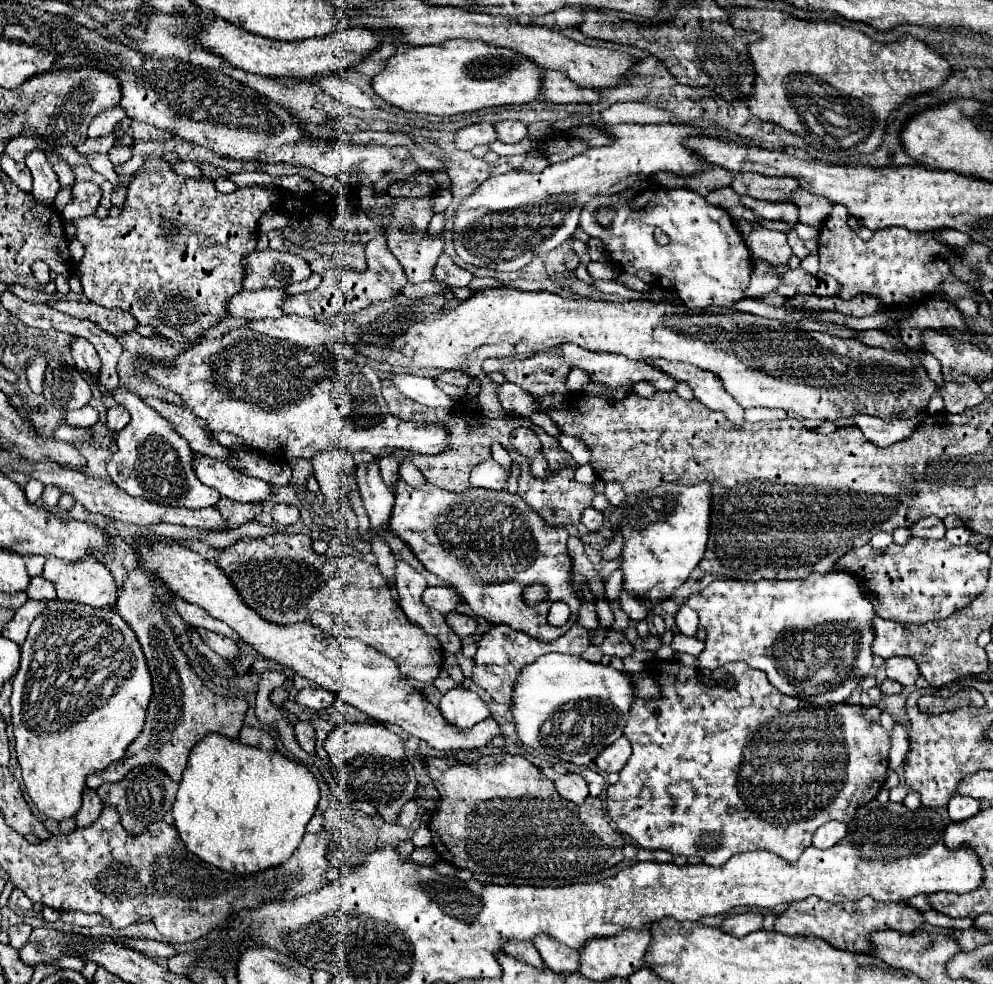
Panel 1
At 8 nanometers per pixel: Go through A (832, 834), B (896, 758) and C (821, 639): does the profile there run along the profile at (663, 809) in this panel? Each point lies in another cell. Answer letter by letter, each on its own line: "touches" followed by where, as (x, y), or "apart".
A: touches (823, 824)
B: touches (890, 748)
C: touches (775, 686)

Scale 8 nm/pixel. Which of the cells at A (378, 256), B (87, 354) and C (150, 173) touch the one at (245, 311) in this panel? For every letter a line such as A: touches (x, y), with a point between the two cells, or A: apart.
A: touches (281, 305)
B: apart
C: touches (227, 302)

